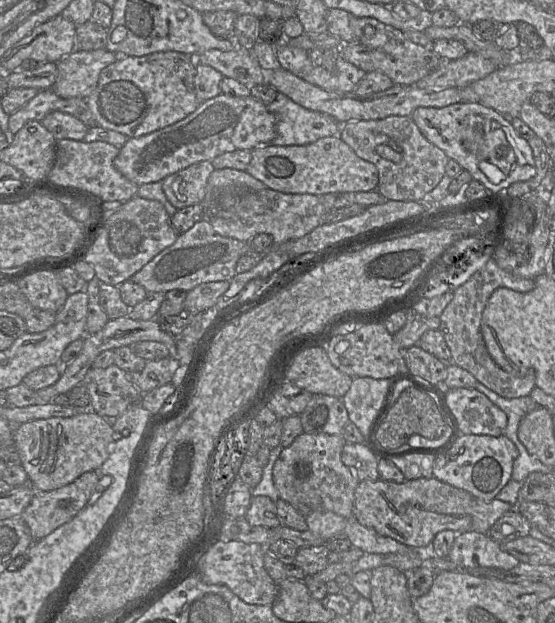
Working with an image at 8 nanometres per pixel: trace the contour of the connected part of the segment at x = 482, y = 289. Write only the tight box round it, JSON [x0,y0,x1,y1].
[439,257,535,399]

